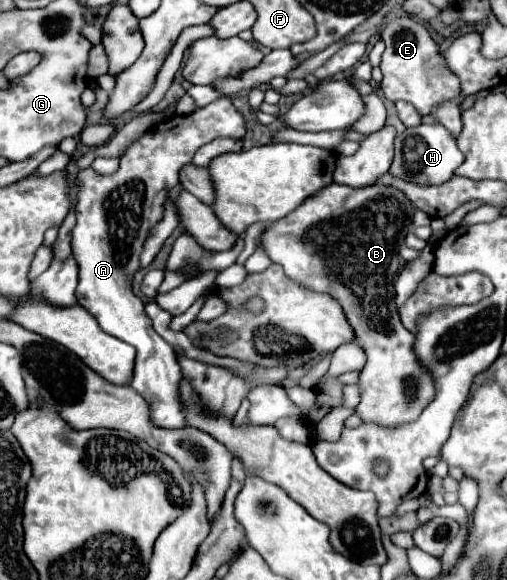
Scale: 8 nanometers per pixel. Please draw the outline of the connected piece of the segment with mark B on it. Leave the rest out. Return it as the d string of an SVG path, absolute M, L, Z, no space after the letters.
M333 182L315 192L313 196L309 196L287 218L271 222L265 234L261 236L261 246L265 248L267 256L275 264L281 264L291 280L295 280L305 290L329 294L341 304L347 322L355 330L355 342L365 350L367 356L367 362L359 372L357 384L361 390L361 402L355 408L355 412L361 416L361 420L373 420L383 426L395 426L415 420L419 412L433 400L435 392L431 374L425 368L421 368L411 350L413 334L401 324L399 312L395 308L393 278L403 266L399 258L399 246L405 240L407 224L411 224L413 212L415 212L413 202L399 188L383 184L373 184L367 188L351 188Z

